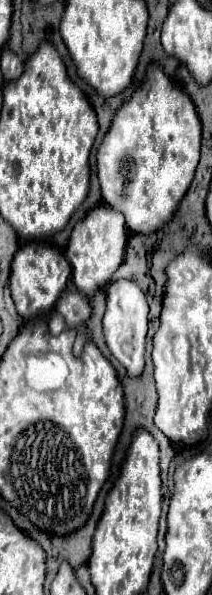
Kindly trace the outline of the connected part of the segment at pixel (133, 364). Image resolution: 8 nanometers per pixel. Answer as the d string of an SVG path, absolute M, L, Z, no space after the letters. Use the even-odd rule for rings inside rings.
M119 279L109 283L107 287L107 309L103 317L103 333L105 333L105 343L113 357L127 369L131 377L141 375L145 367L145 335L147 335L147 325L149 325L149 305L145 299L145 293L135 281Z

